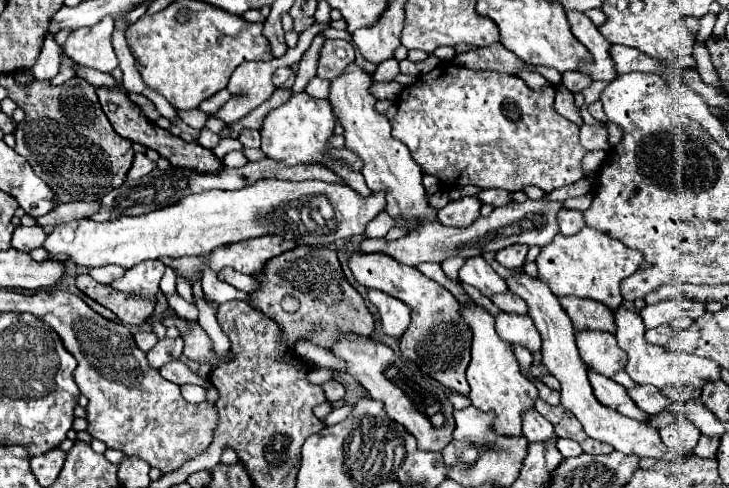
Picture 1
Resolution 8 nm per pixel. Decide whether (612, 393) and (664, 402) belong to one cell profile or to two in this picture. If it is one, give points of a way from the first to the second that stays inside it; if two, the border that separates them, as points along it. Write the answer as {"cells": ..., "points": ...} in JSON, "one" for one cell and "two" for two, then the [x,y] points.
{"cells":"two","points":[[628,390],[631,399],[635,401],[635,403],[639,406],[639,409],[641,409],[641,411],[644,411],[645,413],[648,413],[650,416]]}

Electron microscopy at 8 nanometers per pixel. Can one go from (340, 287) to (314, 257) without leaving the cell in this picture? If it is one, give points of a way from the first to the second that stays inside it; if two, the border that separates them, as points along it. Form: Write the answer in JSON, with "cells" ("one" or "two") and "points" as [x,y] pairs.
{"cells":"one","points":[[327,274]]}

